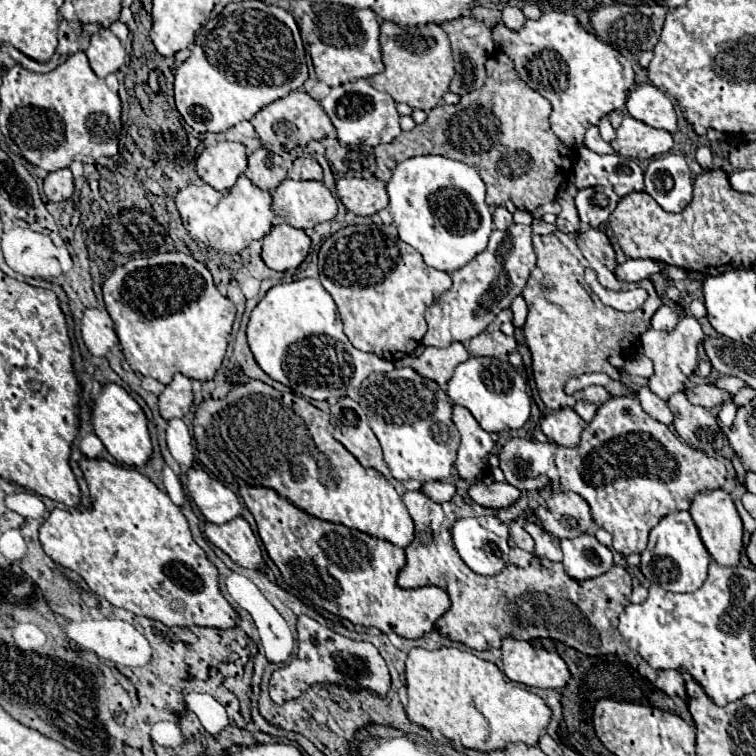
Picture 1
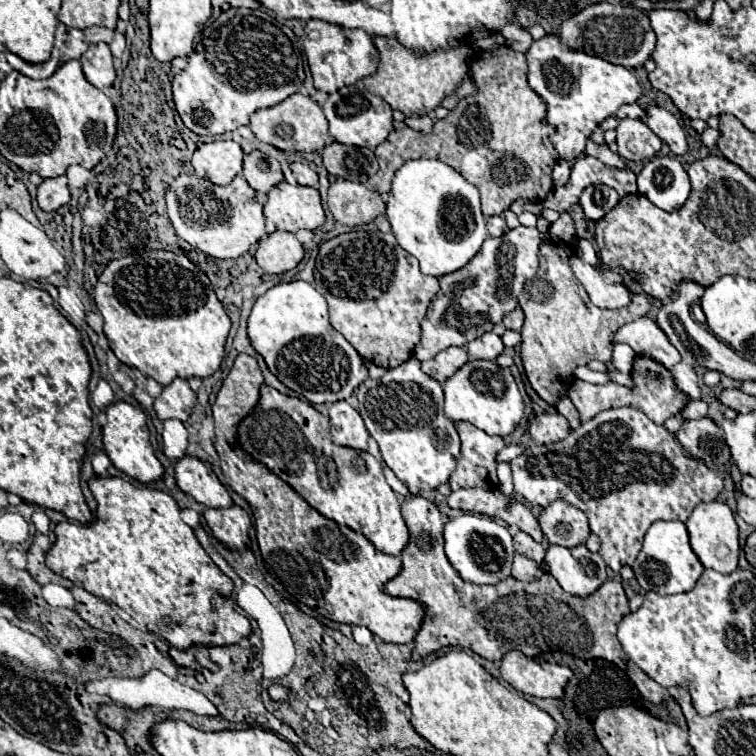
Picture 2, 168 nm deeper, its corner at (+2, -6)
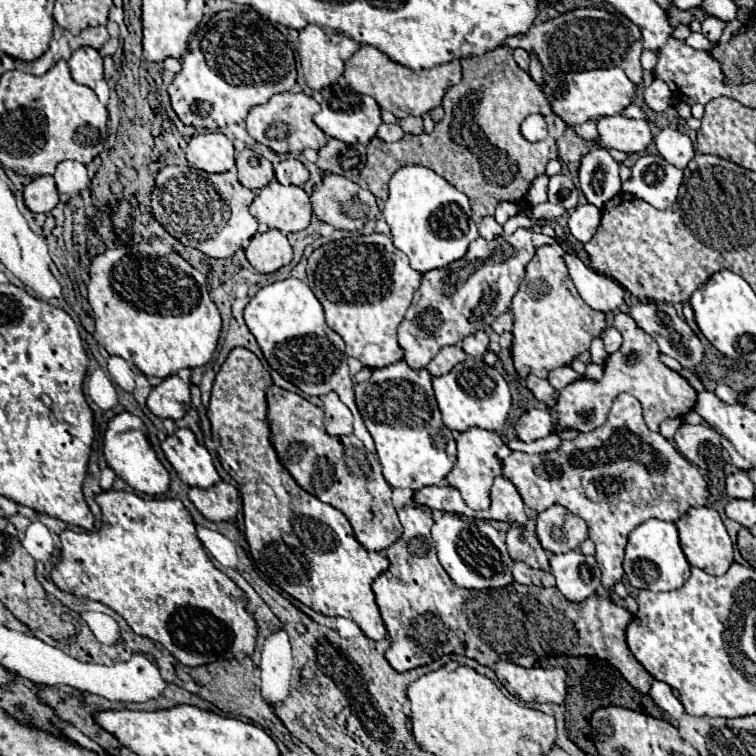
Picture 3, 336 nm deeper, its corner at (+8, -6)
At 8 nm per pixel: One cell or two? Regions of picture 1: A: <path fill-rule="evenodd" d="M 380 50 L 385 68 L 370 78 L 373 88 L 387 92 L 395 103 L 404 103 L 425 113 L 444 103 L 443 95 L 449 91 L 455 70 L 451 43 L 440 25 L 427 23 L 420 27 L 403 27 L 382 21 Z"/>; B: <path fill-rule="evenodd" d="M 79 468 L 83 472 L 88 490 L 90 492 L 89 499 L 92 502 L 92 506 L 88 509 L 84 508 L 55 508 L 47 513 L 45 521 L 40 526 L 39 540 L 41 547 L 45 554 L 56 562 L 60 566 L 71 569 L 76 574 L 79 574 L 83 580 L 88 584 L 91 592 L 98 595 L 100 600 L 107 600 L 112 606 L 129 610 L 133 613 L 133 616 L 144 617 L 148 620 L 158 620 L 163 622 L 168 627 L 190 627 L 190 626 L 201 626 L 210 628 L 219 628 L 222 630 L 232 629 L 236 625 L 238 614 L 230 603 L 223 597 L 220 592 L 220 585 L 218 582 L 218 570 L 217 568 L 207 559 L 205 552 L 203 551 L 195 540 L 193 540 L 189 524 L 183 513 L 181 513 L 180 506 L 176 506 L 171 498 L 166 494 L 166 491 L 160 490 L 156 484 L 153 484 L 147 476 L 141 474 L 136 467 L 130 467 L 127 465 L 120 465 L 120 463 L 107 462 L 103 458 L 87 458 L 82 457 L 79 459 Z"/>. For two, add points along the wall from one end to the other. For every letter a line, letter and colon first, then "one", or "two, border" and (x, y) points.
A: one
B: one

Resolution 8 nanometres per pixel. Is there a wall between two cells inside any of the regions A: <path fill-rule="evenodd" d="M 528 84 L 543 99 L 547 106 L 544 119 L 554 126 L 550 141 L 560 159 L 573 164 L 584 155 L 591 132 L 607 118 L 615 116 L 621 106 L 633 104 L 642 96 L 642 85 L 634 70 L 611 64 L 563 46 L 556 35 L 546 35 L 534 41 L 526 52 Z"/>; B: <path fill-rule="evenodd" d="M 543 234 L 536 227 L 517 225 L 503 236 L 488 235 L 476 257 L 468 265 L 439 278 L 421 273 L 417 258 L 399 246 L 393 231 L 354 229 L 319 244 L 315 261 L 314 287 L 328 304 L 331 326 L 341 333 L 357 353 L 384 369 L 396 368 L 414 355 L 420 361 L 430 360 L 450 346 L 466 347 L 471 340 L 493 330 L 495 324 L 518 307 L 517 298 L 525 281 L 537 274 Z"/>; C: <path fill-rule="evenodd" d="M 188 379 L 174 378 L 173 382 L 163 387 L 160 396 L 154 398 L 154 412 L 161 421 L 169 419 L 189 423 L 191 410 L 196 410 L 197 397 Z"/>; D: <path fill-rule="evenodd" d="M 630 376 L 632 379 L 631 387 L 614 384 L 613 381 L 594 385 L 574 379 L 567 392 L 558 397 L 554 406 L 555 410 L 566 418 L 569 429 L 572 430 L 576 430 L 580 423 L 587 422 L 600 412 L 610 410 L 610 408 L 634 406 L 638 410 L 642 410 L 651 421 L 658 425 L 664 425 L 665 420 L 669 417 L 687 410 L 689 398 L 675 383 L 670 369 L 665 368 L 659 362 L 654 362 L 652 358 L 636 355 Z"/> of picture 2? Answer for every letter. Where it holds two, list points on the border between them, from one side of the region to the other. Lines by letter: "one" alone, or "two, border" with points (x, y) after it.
A: one
B: two, border (438, 278), (438, 290), (420, 322), (420, 335), (418, 342), (412, 349), (412, 354)
C: one
D: two, border (566, 392), (577, 410), (580, 422)

